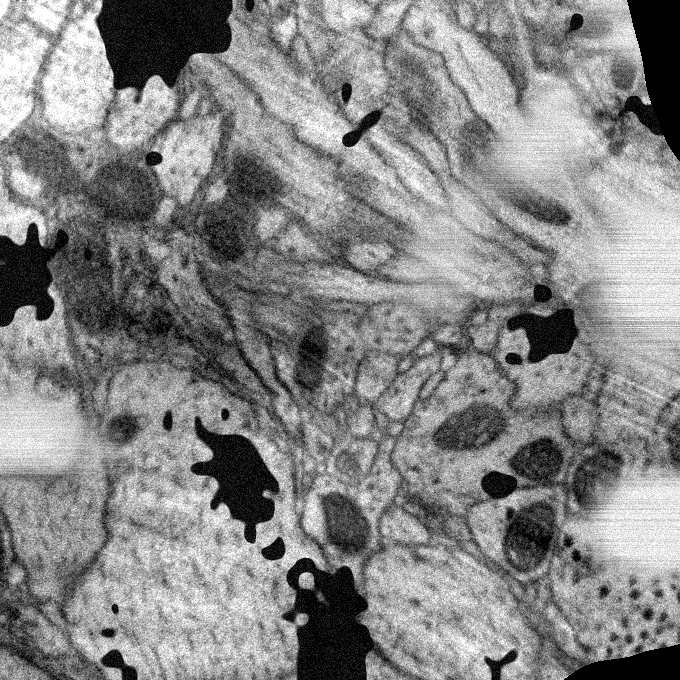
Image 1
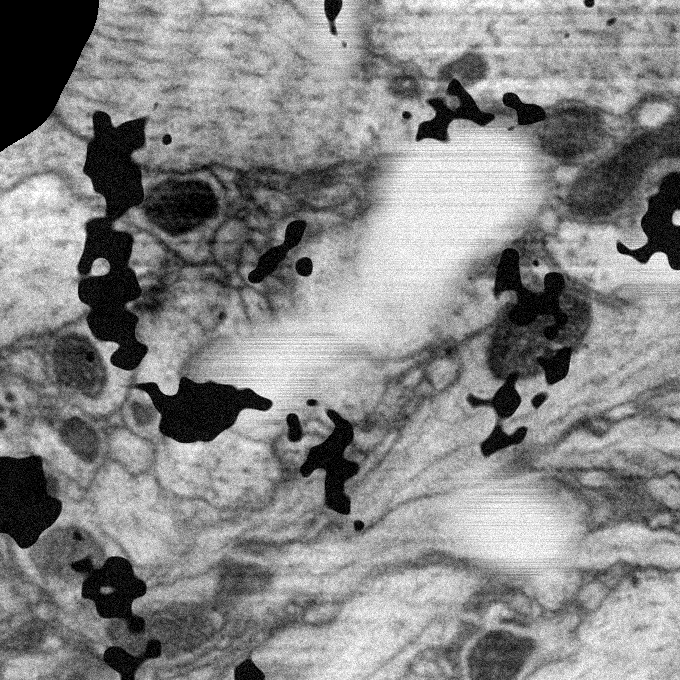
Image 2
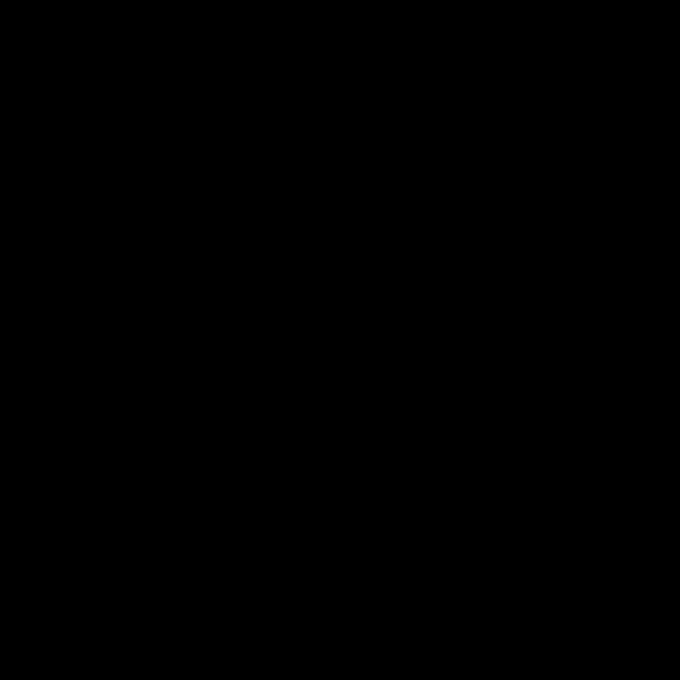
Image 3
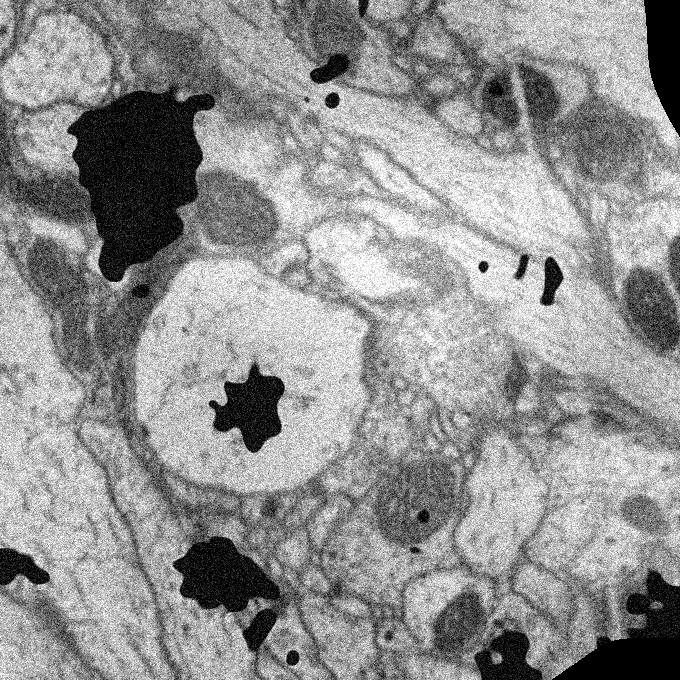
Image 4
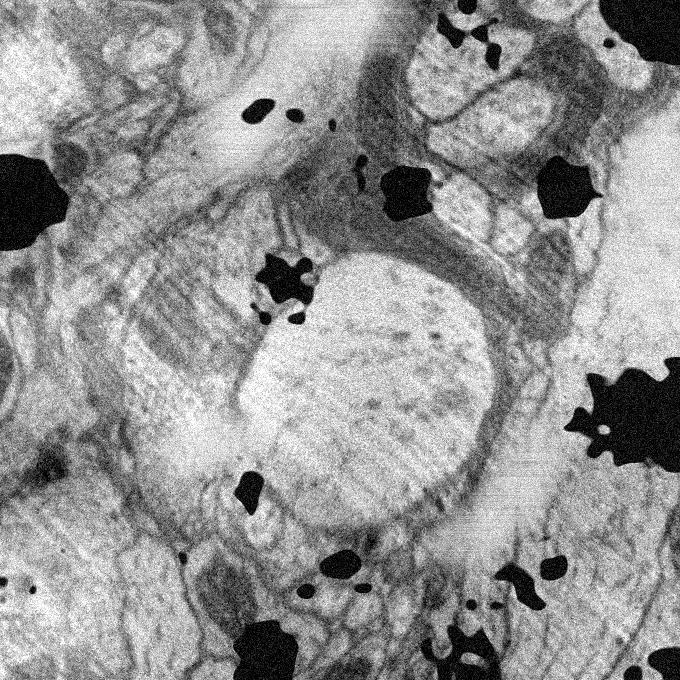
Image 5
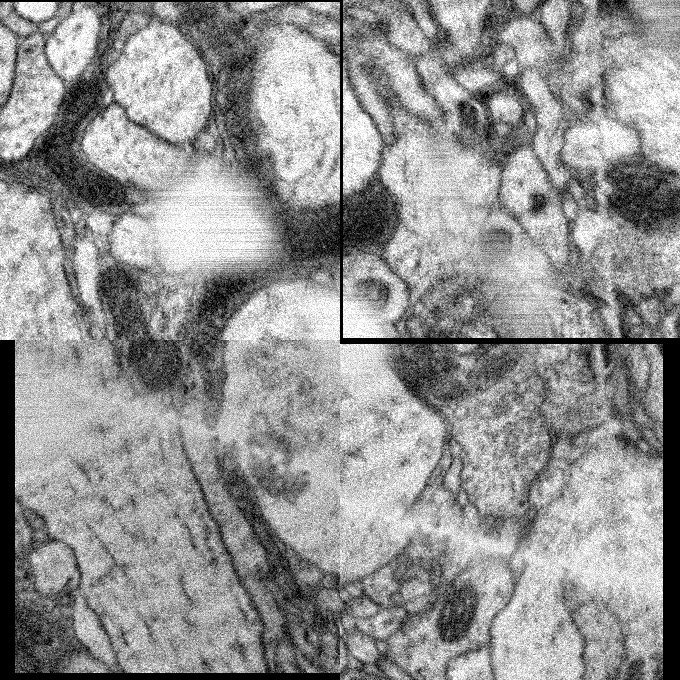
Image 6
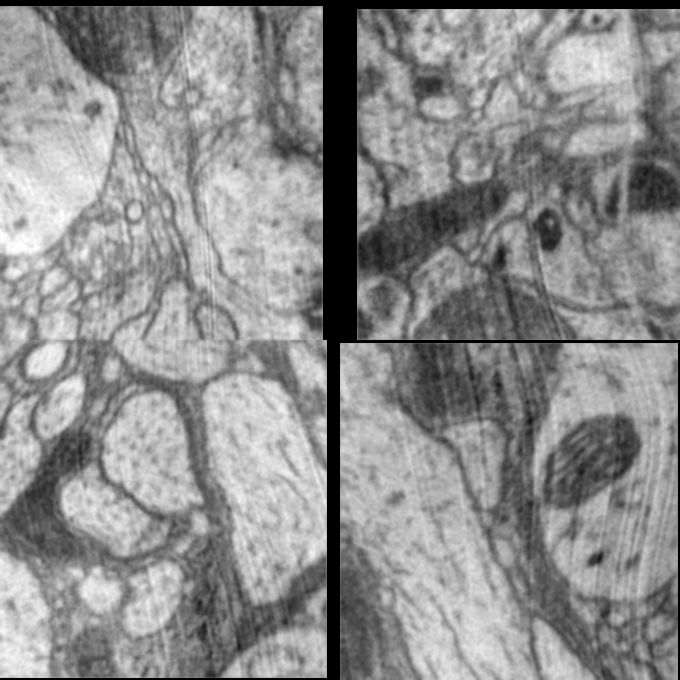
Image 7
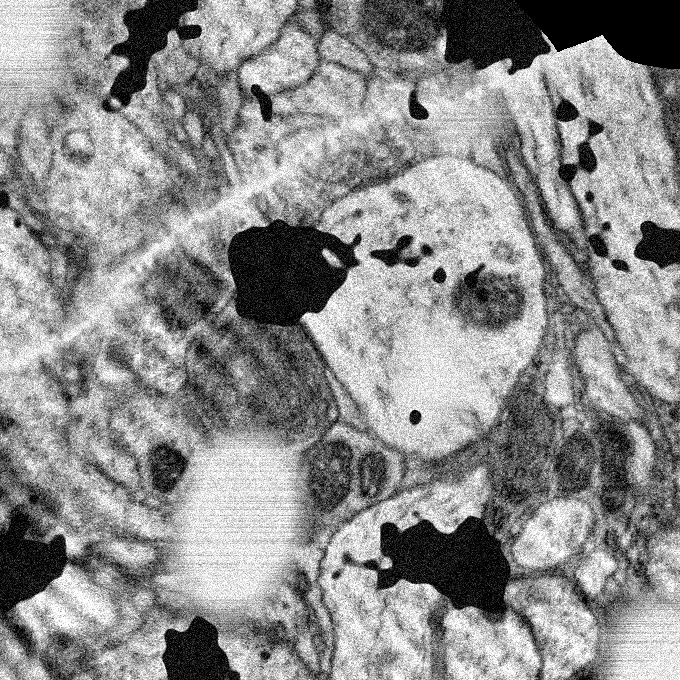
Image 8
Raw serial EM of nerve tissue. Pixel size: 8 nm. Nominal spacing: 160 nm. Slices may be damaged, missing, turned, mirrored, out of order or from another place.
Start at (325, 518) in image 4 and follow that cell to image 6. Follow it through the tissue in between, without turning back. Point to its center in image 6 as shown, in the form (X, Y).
(386, 621)

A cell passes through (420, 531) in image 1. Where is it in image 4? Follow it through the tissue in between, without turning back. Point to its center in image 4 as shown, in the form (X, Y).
(346, 646)

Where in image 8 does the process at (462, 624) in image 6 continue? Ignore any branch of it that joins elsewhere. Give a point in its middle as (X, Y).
(335, 94)

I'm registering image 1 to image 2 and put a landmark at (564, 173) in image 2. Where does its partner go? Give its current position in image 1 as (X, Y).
(115, 233)

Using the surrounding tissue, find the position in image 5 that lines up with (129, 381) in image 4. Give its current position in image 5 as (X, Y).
(492, 345)

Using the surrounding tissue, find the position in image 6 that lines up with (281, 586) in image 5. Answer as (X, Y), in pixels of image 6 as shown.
(415, 586)

